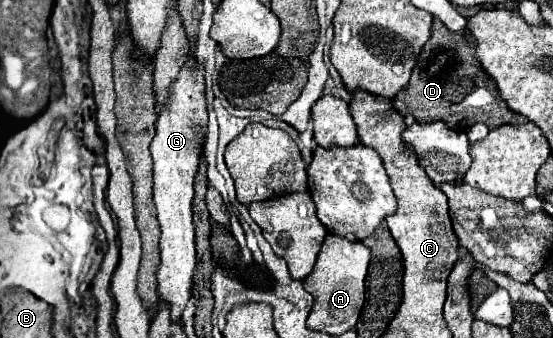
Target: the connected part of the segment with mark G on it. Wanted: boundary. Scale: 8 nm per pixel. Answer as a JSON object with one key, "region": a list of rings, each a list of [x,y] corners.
{"region":[[[188,60],[178,74],[178,80],[170,86],[170,100],[158,114],[156,136],[150,144],[154,160],[154,204],[160,224],[160,264],[158,264],[158,296],[172,310],[174,322],[180,320],[192,296],[192,272],[196,268],[194,250],[194,224],[192,224],[192,198],[194,176],[198,172],[198,158],[204,150],[208,112],[204,100],[202,68],[196,60]]]}

